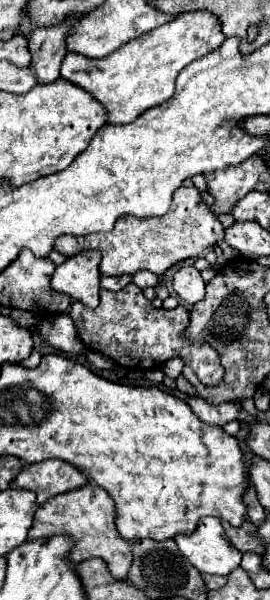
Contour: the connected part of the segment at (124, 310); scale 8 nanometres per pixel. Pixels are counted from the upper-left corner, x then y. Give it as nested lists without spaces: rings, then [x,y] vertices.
[[[134,282],[118,292],[100,290],[100,304],[96,310],[90,310],[82,302],[74,302],[70,306],[70,318],[74,320],[78,336],[88,350],[102,352],[124,368],[148,370],[180,356],[196,372],[204,386],[218,386],[224,378],[224,368],[216,350],[208,344],[192,344],[182,338],[182,330],[188,326],[186,306],[176,306],[174,310],[154,308]]]

